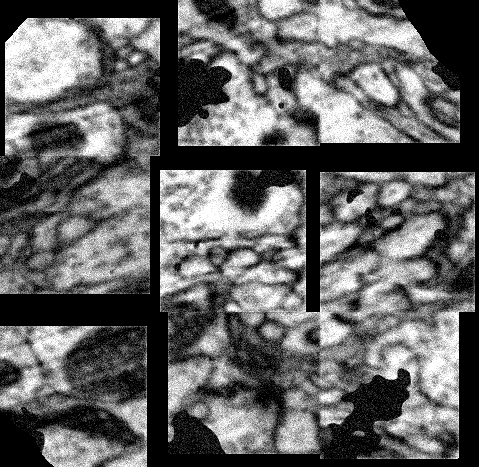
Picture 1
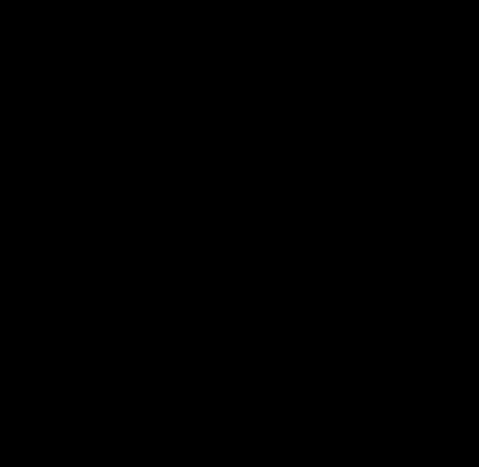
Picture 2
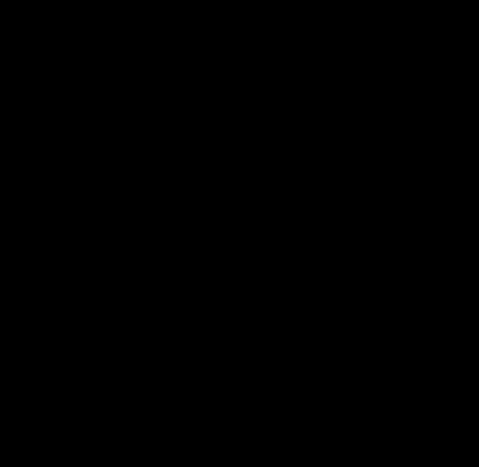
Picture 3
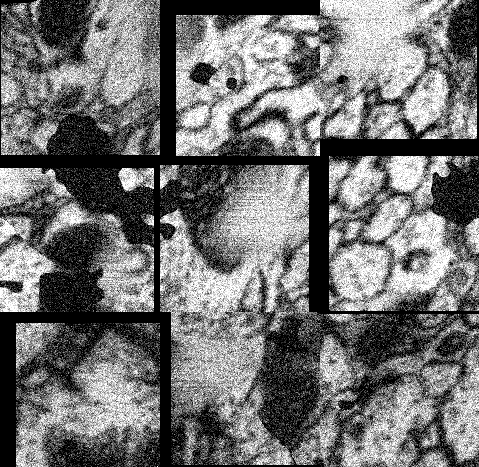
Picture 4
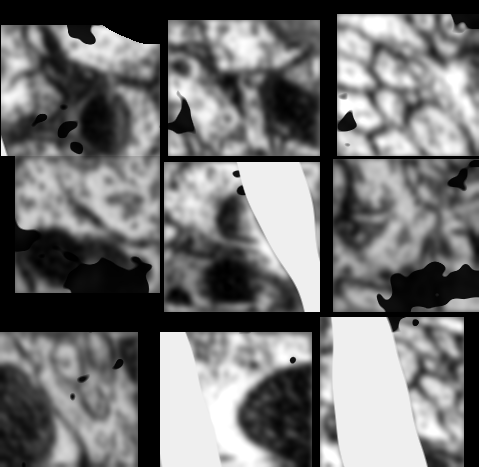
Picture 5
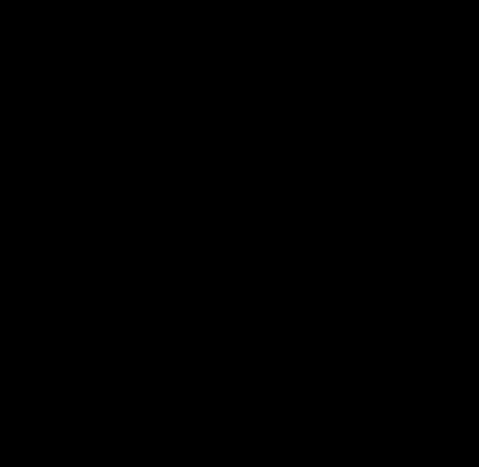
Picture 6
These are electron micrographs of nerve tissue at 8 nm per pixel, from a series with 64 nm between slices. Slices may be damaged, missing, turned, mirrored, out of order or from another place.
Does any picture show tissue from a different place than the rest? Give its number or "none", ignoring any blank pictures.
none

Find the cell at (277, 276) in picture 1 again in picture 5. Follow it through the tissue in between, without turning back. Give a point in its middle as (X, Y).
(446, 342)

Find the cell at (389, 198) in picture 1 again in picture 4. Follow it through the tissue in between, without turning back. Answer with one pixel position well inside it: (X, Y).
(329, 76)

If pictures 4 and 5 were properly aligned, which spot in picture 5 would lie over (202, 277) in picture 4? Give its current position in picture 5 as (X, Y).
(241, 387)

